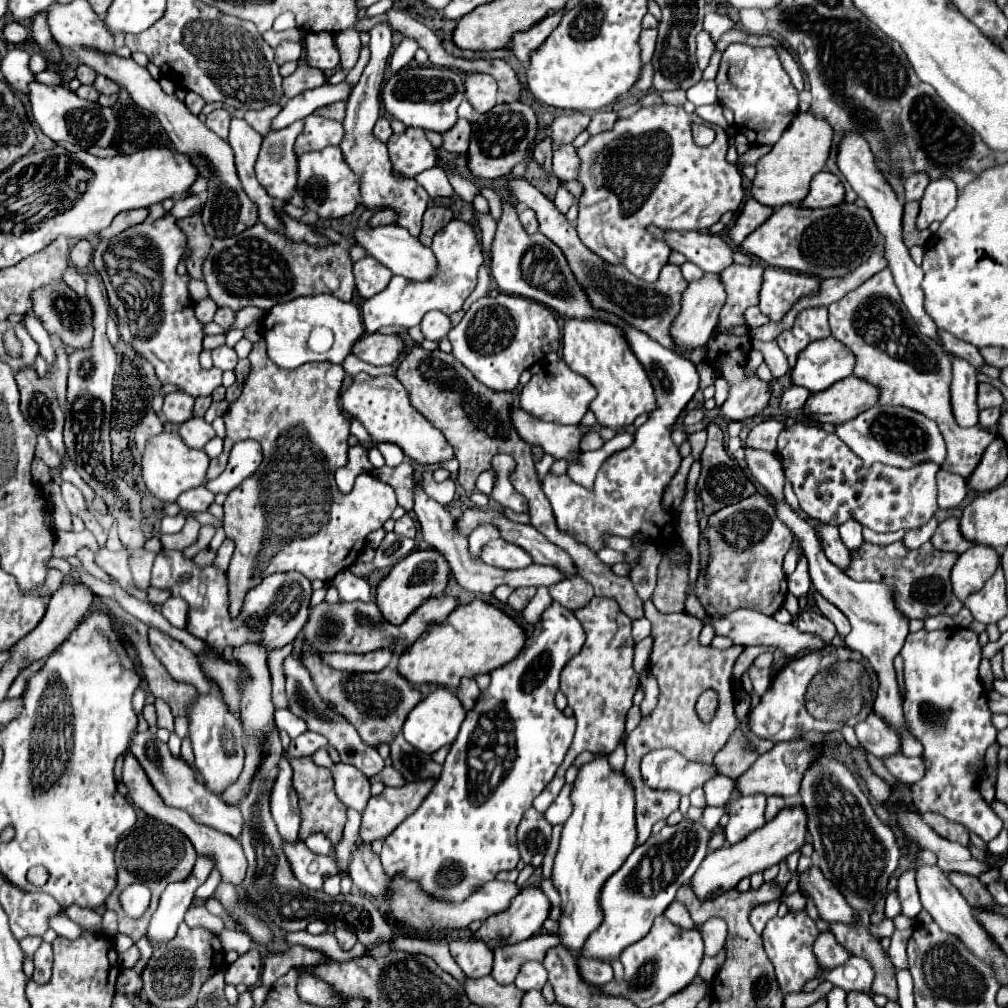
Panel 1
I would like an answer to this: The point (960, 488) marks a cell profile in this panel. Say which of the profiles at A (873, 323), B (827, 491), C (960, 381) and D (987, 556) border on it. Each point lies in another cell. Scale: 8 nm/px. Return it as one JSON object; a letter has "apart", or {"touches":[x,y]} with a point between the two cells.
{"A":{"touches":[953,471]},"B":{"touches":[936,488]},"C":"apart","D":"apart"}

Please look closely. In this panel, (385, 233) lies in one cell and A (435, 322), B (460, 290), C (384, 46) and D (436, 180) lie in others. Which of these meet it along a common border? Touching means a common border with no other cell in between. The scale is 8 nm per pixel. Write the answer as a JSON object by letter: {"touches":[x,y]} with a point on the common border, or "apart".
{"A":"apart","B":{"touches":[413,280]},"C":{"touches":[407,230]},"D":"apart"}

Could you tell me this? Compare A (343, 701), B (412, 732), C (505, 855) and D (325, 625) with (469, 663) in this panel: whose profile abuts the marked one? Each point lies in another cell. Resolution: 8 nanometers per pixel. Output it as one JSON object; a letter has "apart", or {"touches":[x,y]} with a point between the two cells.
{"A":{"touches":[403,676]},"B":{"touches":[446,687]},"C":{"touches":[512,659]},"D":{"touches":[426,631]}}

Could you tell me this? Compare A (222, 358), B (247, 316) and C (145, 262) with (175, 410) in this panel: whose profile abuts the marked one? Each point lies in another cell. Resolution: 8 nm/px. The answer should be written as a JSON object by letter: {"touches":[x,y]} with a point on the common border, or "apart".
{"A":"apart","B":"apart","C":{"touches":[188,394]}}

